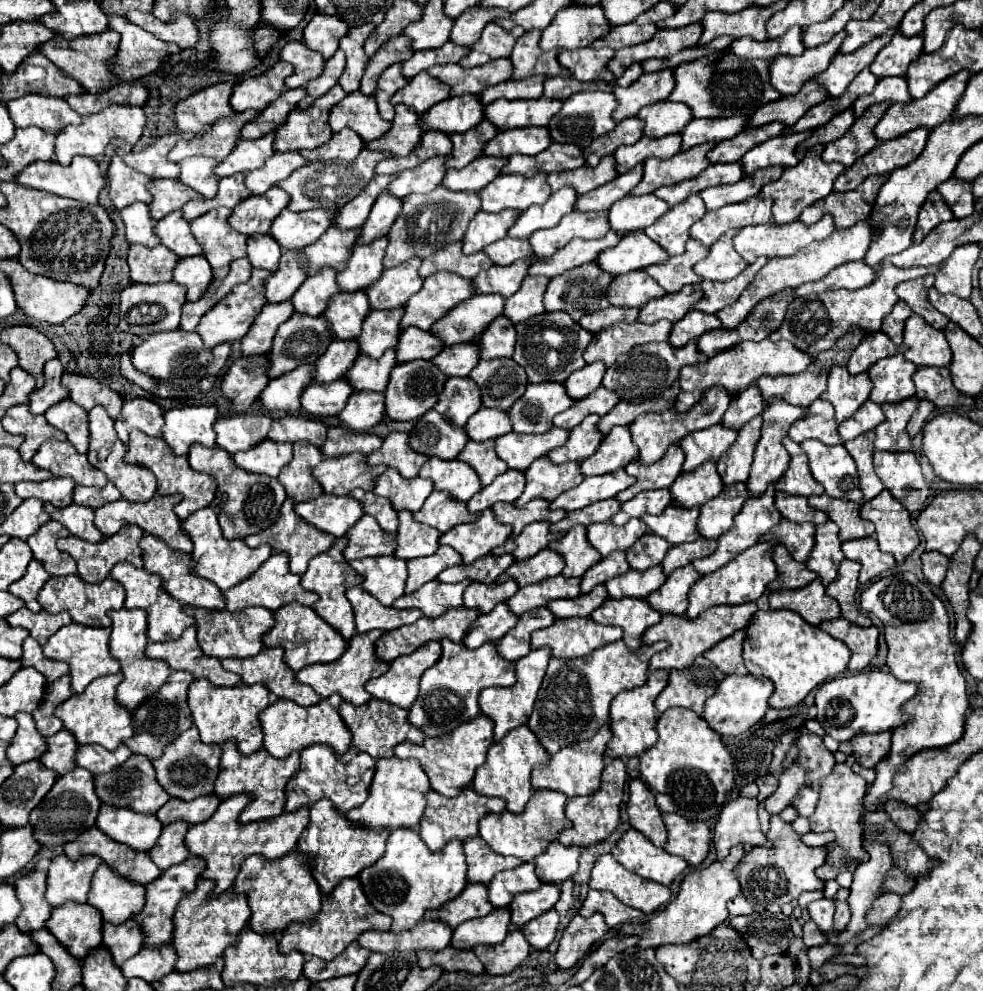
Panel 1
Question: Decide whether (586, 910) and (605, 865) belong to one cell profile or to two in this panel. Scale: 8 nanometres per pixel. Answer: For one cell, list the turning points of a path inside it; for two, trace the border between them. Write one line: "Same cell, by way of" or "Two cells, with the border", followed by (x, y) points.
Two cells, with the border (591, 889), (612, 892), (626, 906), (642, 910), (642, 912), (650, 916)

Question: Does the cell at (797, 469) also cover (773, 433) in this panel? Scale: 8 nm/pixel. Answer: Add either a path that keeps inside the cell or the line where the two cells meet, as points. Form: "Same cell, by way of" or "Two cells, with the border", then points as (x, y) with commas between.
Two cells, with the border (773, 485), (782, 477), (790, 463), (790, 455), (783, 445), (783, 439), (788, 435)

